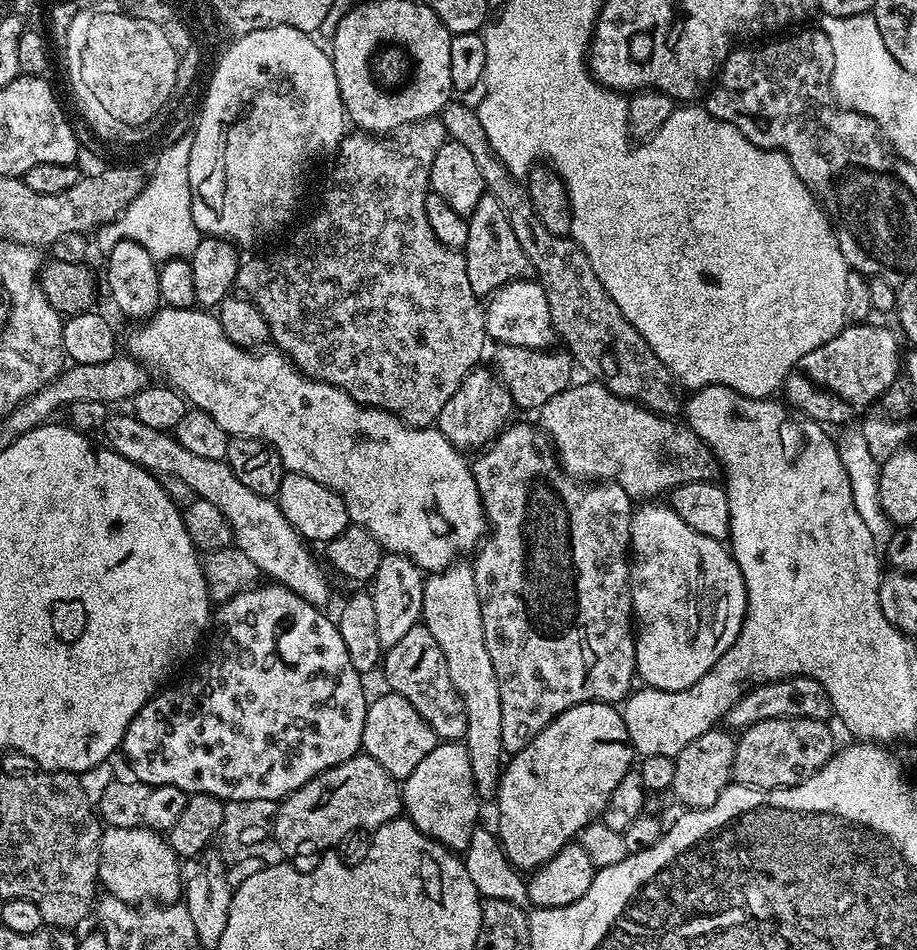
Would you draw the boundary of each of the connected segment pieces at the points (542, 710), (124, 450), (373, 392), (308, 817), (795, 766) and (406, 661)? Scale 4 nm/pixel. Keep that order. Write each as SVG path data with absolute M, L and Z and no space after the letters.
M509 423L504 431L499 432L488 445L471 461L472 477L480 491L480 500L484 504L484 516L487 518L490 531L485 535L482 543L479 545L478 551L475 553L476 560L472 564L472 573L474 574L474 586L478 590L478 598L480 599L480 609L482 610L482 630L486 638L486 650L490 653L490 662L494 662L494 674L498 678L498 698L502 698L502 746L505 753L515 754L523 750L531 740L535 738L546 727L546 725L554 718L561 716L566 710L570 710L575 704L585 704L593 700L594 702L602 702L603 704L616 704L623 701L625 697L633 691L632 676L637 675L636 670L636 637L634 635L634 617L632 615L632 585L630 583L630 545L632 542L632 514L634 511L634 501L632 497L626 494L626 490L622 490L622 486L611 482L581 482L575 476L568 475L563 468L560 467L560 461L554 455L553 449L546 446L545 437L542 435L539 427L531 428L528 424Z
M131 414L109 415L103 426L102 436L108 439L105 440L107 447L122 458L161 477L176 475L190 491L196 492L192 494L199 499L214 502L214 506L218 506L218 510L222 510L230 522L235 547L240 548L242 554L246 554L246 558L250 558L250 562L258 566L261 574L268 576L269 581L286 585L294 590L294 594L317 606L324 606L331 598L332 588L324 577L325 569L321 561L312 557L312 552L308 549L311 547L284 517L280 505L275 499L259 496L254 494L254 490L242 486L227 462L198 458L198 454L186 450L186 446L182 446L182 442L178 442L172 432L153 430L151 426L138 422L138 418Z
M440 118L419 120L416 124L409 124L407 128L401 128L391 134L349 131L334 156L336 165L328 176L328 189L324 192L324 209L313 220L306 221L293 234L292 241L285 248L280 248L269 256L260 256L257 260L245 259L236 275L239 291L251 300L254 306L258 306L258 310L262 310L262 318L266 318L268 323L271 343L296 365L299 372L303 372L312 380L321 380L330 386L341 388L343 392L350 394L350 398L354 398L354 402L394 414L412 428L435 425L442 414L442 406L446 406L446 402L454 398L454 390L458 390L462 378L466 378L466 374L470 374L473 368L481 363L480 355L484 352L484 340L486 341L484 308L470 286L470 274L466 274L466 258L463 251L438 242L438 238L434 238L434 230L430 230L426 222L430 166L434 166L434 154L442 150L448 139L444 121Z
M363 754L352 756L333 768L327 768L310 782L306 782L297 792L292 792L279 801L276 821L270 824L270 832L276 836L276 844L284 852L308 852L311 848L332 848L343 836L351 834L355 828L375 830L386 822L397 819L402 812L402 788L392 776L374 762L374 758Z
M770 718L743 729L736 740L732 780L748 788L789 788L808 780L837 752L823 720Z
M416 623L407 631L398 644L385 651L382 657L382 671L388 679L387 687L396 692L434 730L437 738L444 742L463 741L466 734L466 710L460 696L454 690L454 682L450 682L450 670L446 670L446 658L442 658L442 646L434 642L434 634L424 627L423 623Z

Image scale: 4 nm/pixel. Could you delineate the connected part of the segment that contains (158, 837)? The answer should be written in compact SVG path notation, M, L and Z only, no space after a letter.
M110 828L100 833L99 883L107 895L127 904L174 904L181 899L180 864L177 854L161 833L151 828Z

